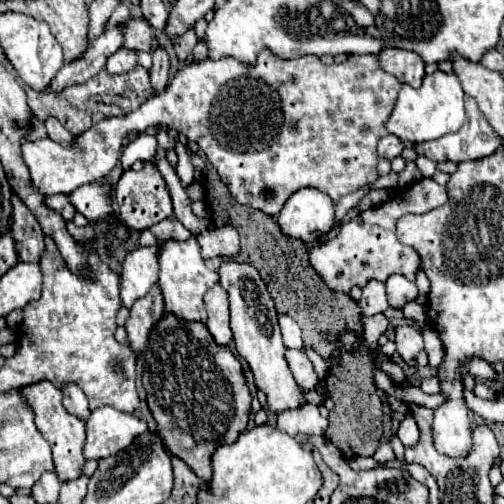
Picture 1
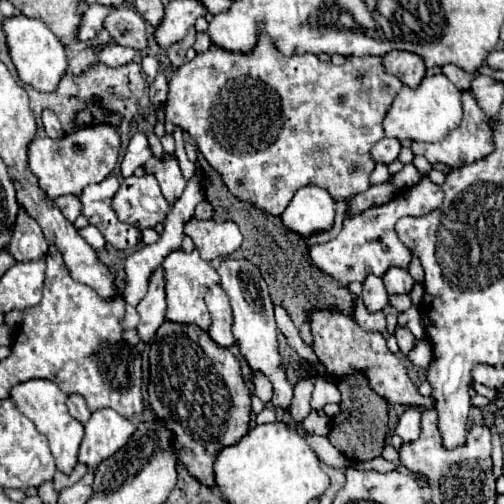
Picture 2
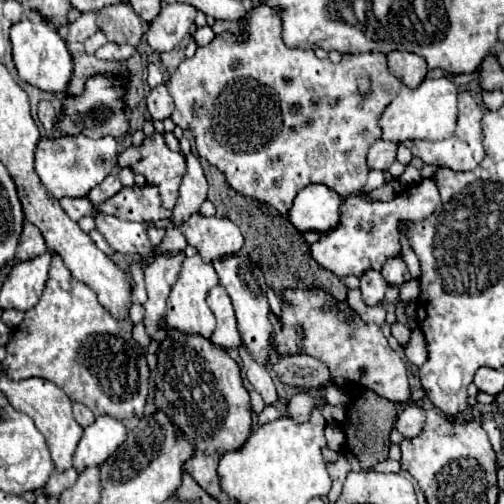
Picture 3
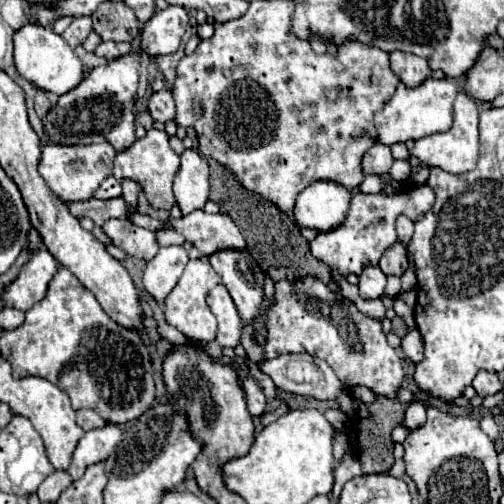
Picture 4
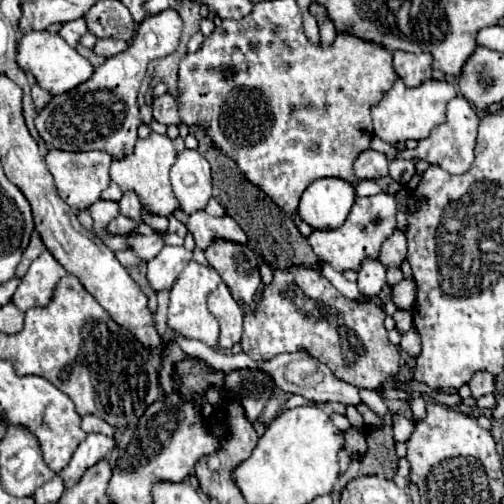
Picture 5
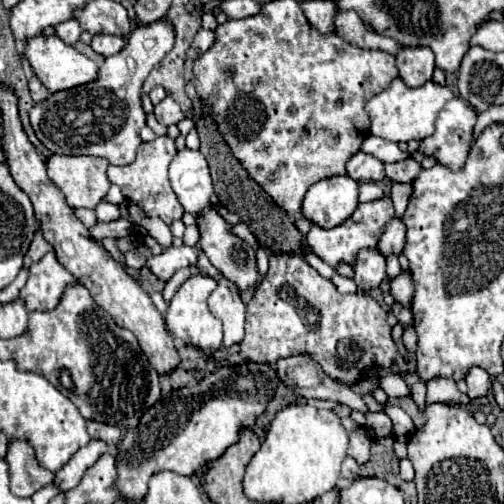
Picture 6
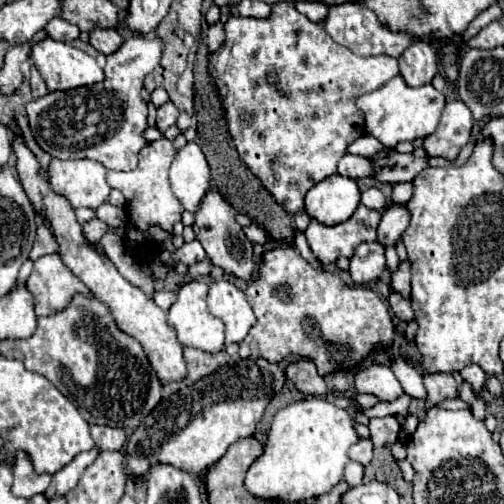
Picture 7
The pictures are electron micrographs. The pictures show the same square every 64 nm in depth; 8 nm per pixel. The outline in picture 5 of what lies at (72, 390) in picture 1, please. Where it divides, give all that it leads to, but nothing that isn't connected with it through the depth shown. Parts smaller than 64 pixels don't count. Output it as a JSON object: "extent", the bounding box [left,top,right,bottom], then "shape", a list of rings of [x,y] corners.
{"extent":[80,414,116,436],"shape":[[[96,414],[82,416],[80,426],[82,426],[84,432],[100,432],[100,434],[106,434],[106,436],[114,436],[116,434],[116,428],[110,426],[106,420],[100,420],[100,416],[96,416]]]}

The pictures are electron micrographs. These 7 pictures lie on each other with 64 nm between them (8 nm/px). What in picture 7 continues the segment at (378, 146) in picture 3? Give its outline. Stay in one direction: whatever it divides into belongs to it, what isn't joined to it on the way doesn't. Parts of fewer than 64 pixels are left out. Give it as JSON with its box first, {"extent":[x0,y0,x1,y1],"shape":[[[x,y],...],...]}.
{"extent":[338,154,376,180],"shape":[[[346,154],[346,156],[340,160],[340,164],[338,164],[338,174],[358,180],[358,178],[374,178],[376,170],[372,168],[372,160],[370,160],[370,158]]]}

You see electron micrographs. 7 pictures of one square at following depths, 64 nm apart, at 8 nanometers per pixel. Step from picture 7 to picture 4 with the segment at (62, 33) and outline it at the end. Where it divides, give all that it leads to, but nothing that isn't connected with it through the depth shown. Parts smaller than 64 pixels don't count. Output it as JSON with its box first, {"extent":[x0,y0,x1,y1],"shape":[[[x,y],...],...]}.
{"extent":[62,16,92,48],"shape":[[[80,16],[80,18],[74,18],[74,22],[64,30],[62,38],[72,46],[76,48],[78,44],[82,44],[86,40],[86,36],[92,32],[92,18],[90,16]]]}

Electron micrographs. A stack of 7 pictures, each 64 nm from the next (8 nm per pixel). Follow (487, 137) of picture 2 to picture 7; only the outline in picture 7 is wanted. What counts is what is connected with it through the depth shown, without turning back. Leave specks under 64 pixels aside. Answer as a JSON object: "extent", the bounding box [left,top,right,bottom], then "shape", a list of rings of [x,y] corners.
{"extent":[422,100,474,160],"shape":[[[450,100],[442,112],[436,132],[424,138],[422,148],[428,156],[440,156],[446,160],[456,160],[460,150],[470,138],[474,118],[470,108],[462,100]]]}

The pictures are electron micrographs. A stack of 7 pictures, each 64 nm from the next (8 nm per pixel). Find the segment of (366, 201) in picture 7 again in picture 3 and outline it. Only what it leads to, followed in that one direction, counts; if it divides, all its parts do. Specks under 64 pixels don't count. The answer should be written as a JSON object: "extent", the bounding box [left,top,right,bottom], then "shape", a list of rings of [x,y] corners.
{"extent":[364,170,386,192],"shape":[[[370,170],[368,180],[366,180],[366,186],[364,186],[364,192],[370,192],[370,190],[374,190],[374,188],[380,188],[384,182],[386,182],[386,172]]]}

